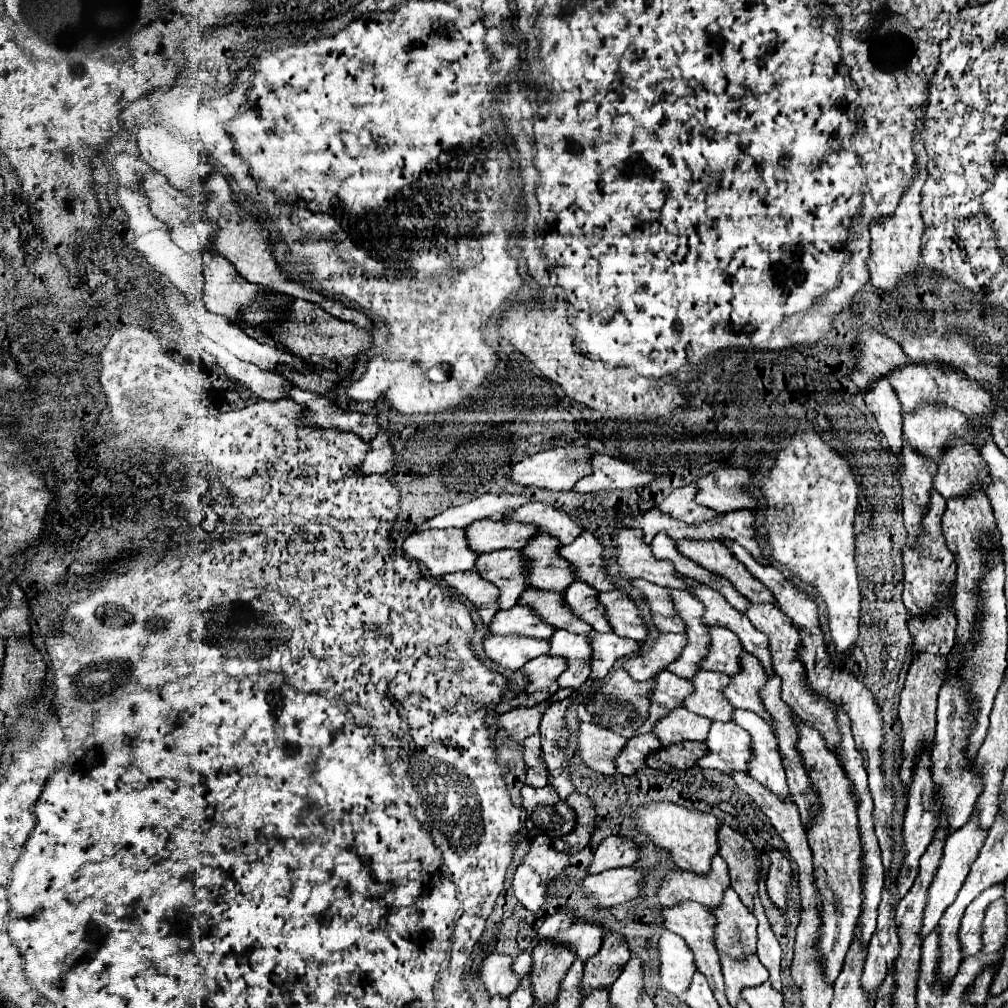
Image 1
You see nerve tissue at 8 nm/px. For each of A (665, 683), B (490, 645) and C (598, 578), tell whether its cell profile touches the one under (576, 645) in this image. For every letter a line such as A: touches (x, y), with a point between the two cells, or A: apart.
A: apart
B: touches (550, 646)
C: apart

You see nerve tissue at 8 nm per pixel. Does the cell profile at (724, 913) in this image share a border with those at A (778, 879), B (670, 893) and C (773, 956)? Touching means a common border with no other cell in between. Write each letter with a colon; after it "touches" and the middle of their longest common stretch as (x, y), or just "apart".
A: apart
B: touches (722, 897)
C: touches (756, 931)

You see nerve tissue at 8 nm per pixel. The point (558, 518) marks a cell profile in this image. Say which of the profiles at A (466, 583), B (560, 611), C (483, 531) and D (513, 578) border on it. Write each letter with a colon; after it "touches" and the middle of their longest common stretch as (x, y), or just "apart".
A: apart
B: apart
C: touches (526, 523)
D: apart

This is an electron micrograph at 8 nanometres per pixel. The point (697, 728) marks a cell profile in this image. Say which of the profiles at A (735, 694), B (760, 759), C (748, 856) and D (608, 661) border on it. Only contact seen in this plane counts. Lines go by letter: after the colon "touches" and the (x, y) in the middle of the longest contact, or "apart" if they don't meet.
A: apart
B: apart
C: apart
D: apart

